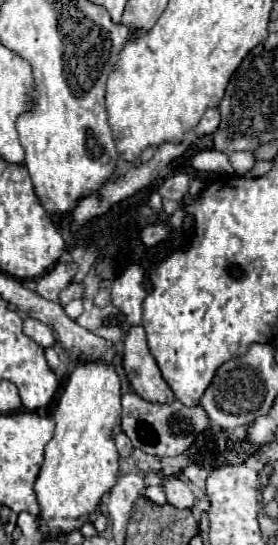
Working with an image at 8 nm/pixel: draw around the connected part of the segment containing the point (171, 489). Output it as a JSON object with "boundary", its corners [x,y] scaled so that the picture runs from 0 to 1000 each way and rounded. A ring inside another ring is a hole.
{"boundary":[[[601,877],[586,888],[586,899],[601,906],[601,921],[644,936],[694,936],[701,928],[701,906],[680,899],[680,892],[637,877]]]}

